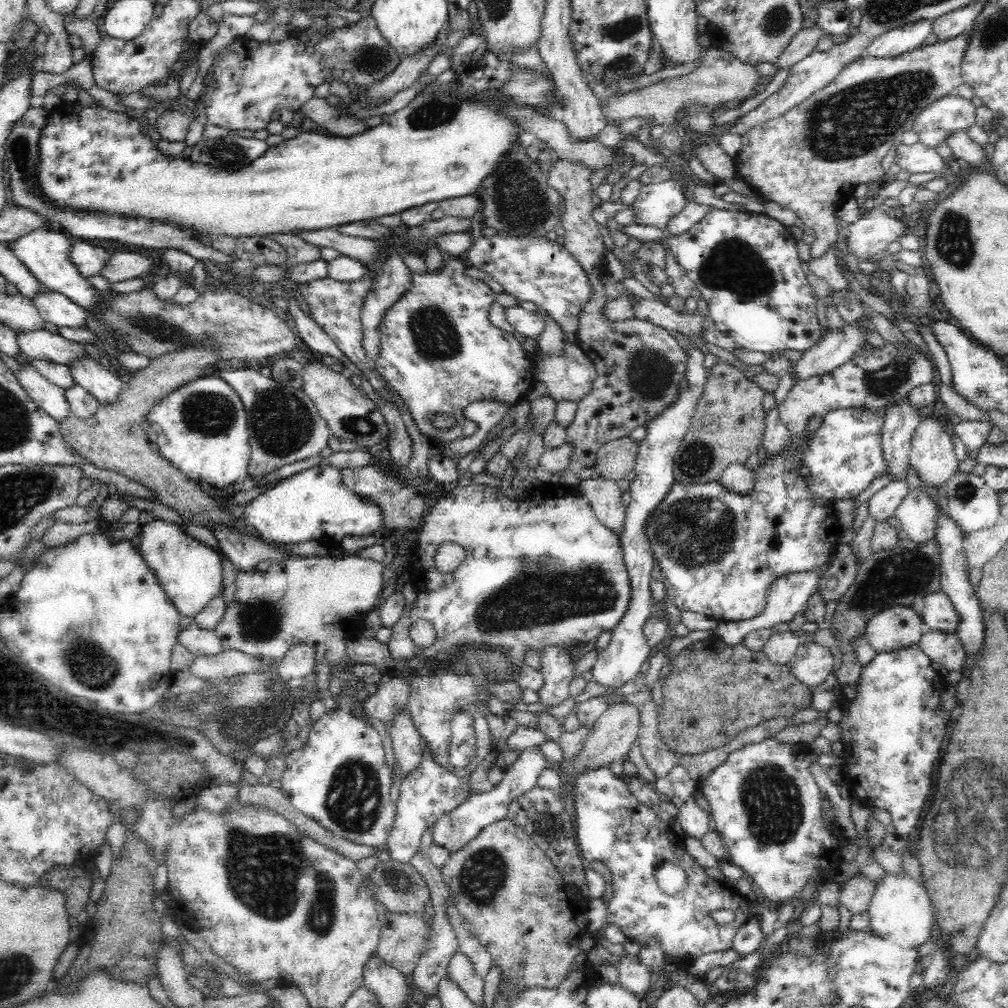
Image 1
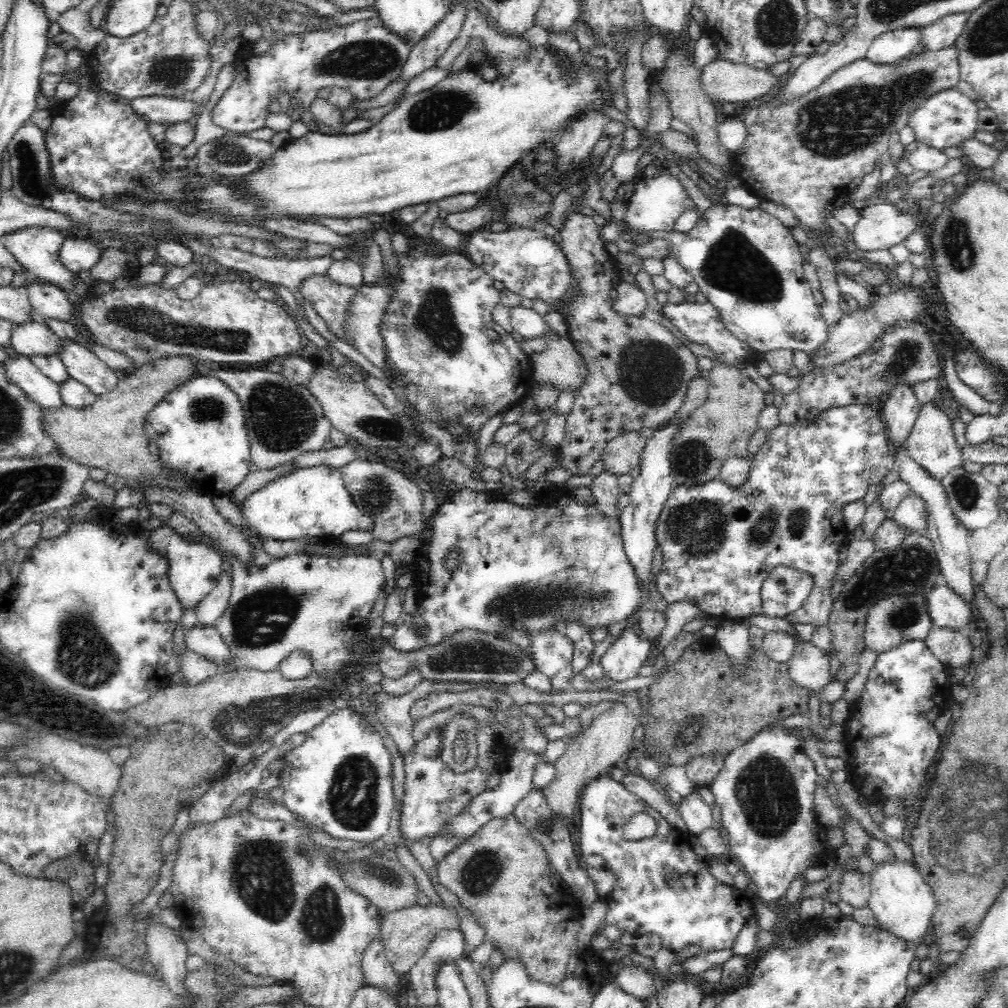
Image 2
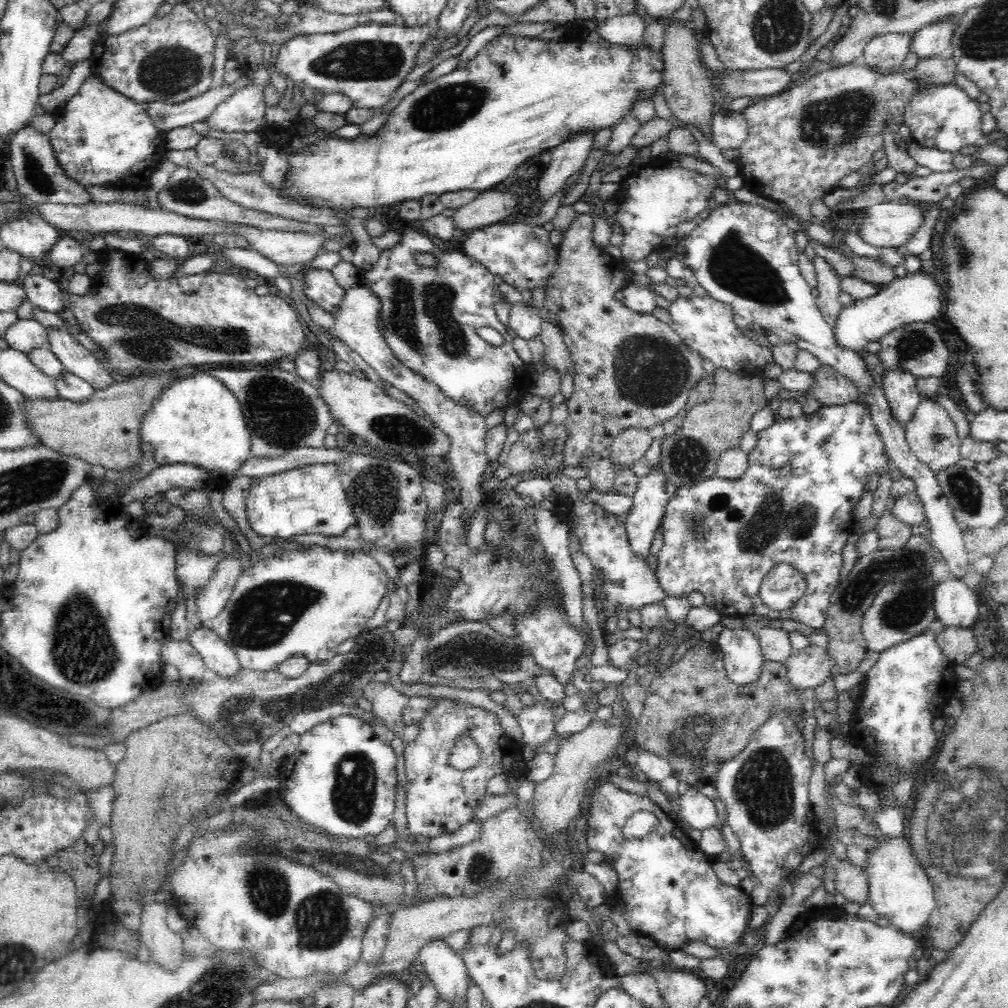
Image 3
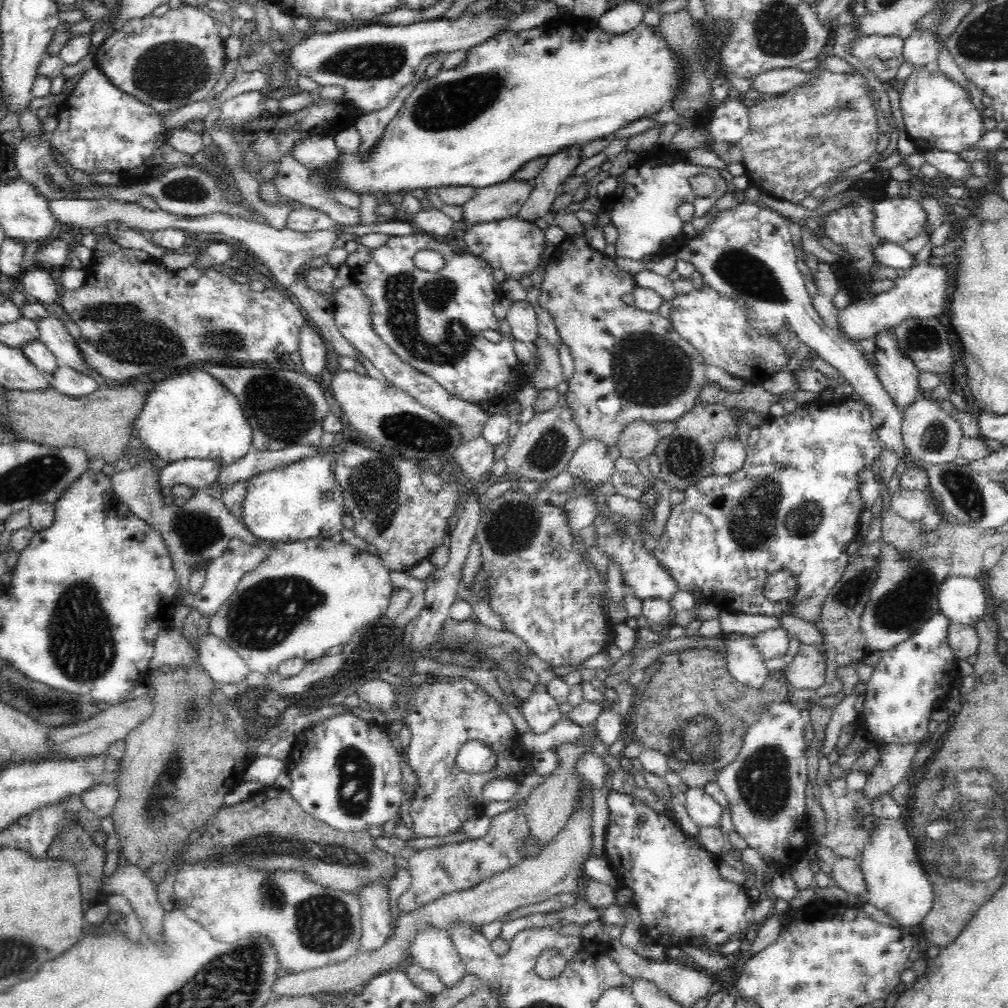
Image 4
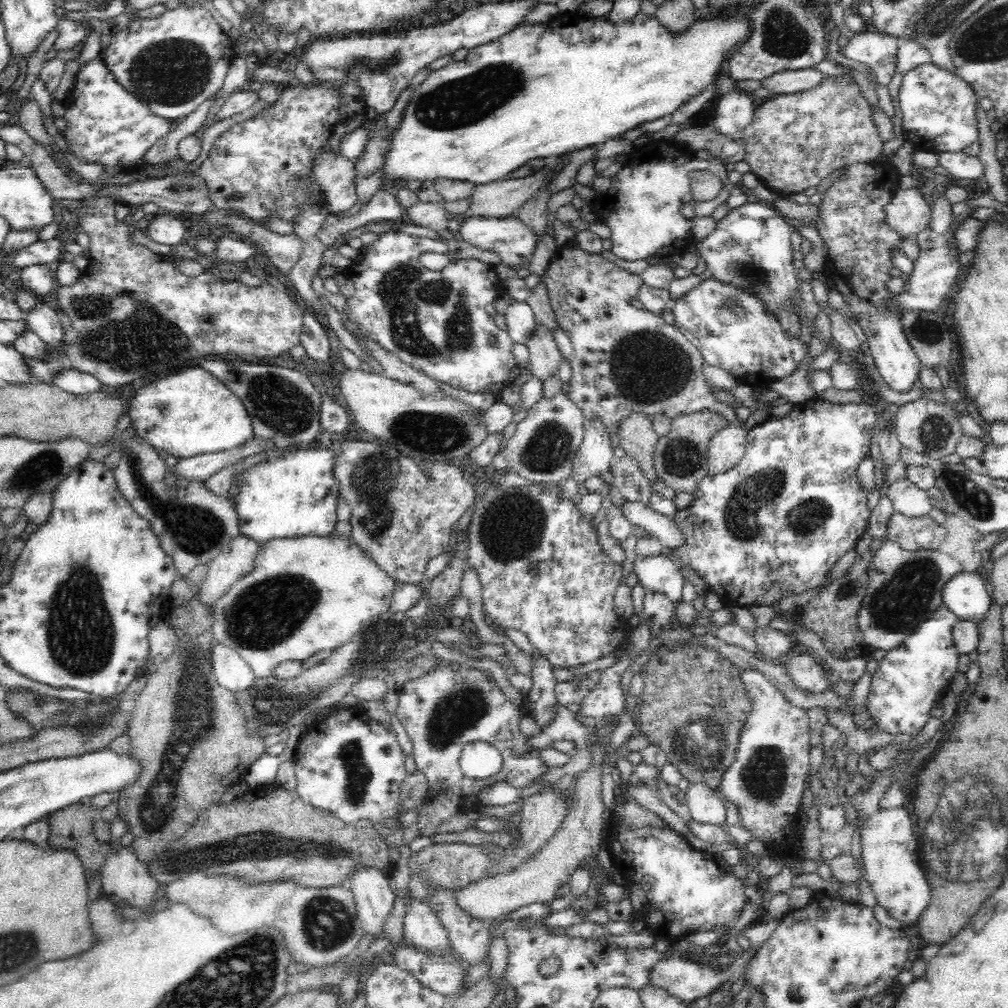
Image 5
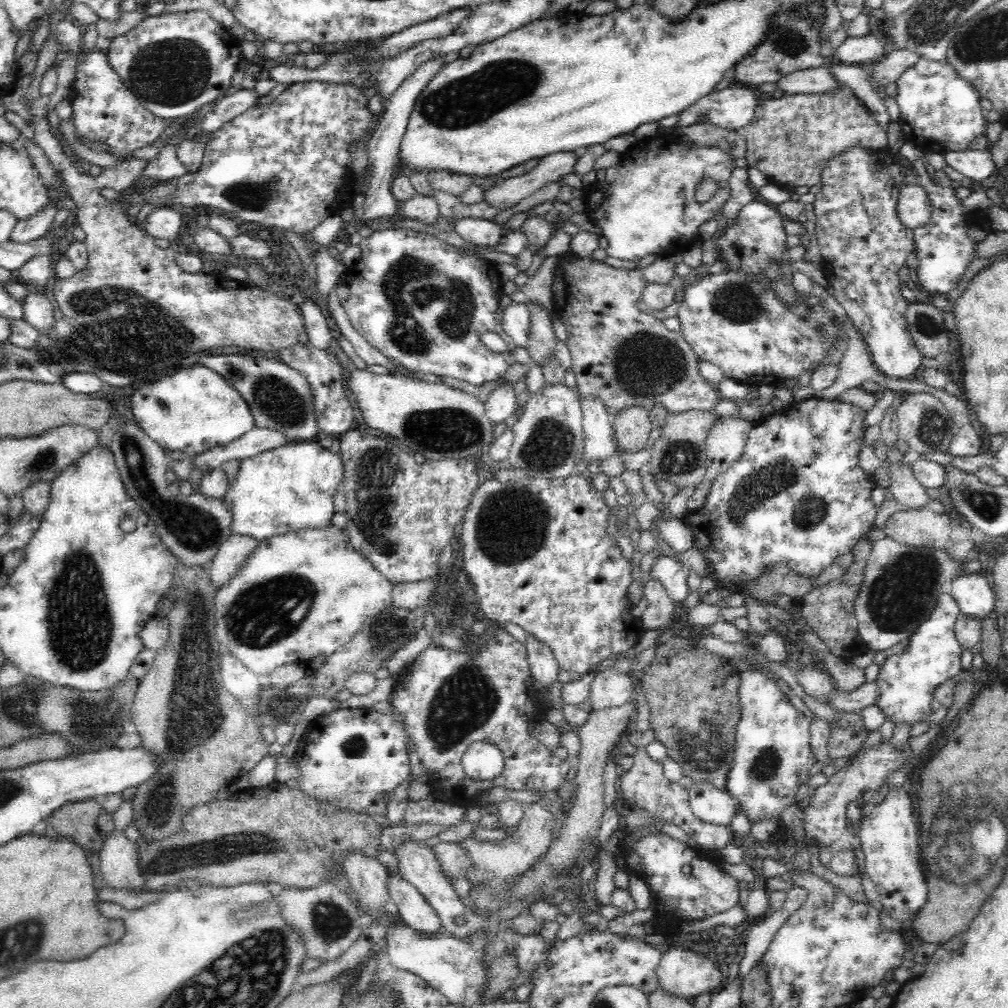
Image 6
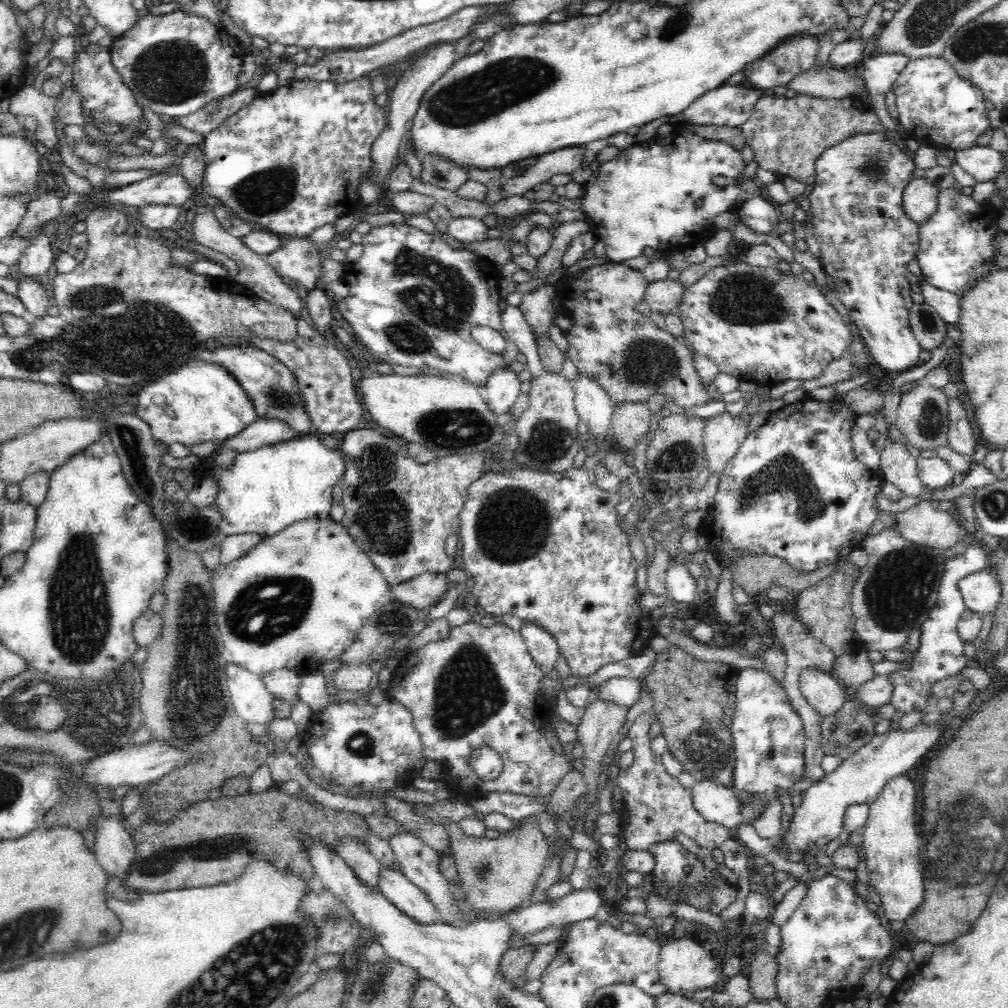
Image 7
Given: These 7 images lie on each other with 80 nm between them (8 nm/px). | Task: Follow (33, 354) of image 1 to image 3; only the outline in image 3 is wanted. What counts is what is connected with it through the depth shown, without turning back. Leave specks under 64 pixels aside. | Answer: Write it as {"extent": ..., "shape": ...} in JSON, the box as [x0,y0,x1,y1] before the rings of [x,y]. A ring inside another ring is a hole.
{"extent":[3,319,50,353],"shape":[[[18,319],[6,330],[3,345],[17,352],[30,353],[50,344],[47,328],[34,319]]]}

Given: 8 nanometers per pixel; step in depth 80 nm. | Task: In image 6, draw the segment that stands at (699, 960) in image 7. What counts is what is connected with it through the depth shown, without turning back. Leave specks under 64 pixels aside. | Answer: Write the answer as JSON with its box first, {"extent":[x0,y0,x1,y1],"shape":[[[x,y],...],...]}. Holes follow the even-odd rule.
{"extent":[655,946,722,999],"shape":[[[680,946],[664,952],[655,971],[658,986],[682,999],[694,999],[722,987],[722,973],[705,957],[705,953],[697,954]]]}

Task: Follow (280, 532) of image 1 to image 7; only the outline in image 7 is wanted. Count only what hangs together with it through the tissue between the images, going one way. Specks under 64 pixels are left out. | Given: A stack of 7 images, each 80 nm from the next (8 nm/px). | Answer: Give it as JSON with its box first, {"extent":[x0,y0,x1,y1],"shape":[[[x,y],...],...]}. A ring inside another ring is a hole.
{"extent":[196,433,345,537],"shape":[[[313,433],[306,436],[296,436],[277,445],[263,445],[262,448],[250,452],[238,453],[234,466],[224,470],[216,468],[214,462],[206,462],[206,468],[212,472],[196,472],[198,476],[214,479],[218,484],[218,496],[215,506],[223,517],[219,528],[226,536],[254,533],[261,537],[271,537],[282,529],[298,521],[324,521],[330,516],[332,508],[332,490],[345,474],[345,457],[336,449],[328,449],[321,441],[321,435]]]}

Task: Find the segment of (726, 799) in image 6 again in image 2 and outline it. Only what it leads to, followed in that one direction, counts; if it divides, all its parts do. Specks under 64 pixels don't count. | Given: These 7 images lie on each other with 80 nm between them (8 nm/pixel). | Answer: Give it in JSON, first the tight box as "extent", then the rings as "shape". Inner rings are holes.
{"extent":[676,793,715,837],"shape":[[[695,793],[683,798],[676,807],[685,823],[686,832],[691,836],[698,837],[715,825],[709,806]]]}

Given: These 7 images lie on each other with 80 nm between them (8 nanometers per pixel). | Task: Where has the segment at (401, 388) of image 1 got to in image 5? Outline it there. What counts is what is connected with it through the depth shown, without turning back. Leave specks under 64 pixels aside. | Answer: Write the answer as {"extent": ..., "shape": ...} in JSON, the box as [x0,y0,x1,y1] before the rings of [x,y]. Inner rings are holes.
{"extent":[344,231,519,395],"shape":[[[387,231],[382,238],[378,238],[373,244],[363,246],[362,249],[362,260],[360,260],[358,264],[353,264],[350,272],[346,273],[346,276],[355,284],[355,293],[347,300],[344,310],[345,314],[348,314],[360,327],[360,331],[362,331],[363,335],[377,343],[379,347],[386,349],[387,352],[398,356],[398,359],[402,360],[402,363],[426,374],[426,376],[440,384],[447,384],[452,386],[452,388],[482,395],[485,394],[485,392],[492,392],[492,385],[509,385],[510,374],[514,369],[519,368],[519,364],[516,362],[513,355],[514,342],[512,338],[507,332],[503,332],[496,326],[496,323],[494,323],[494,316],[497,314],[494,309],[494,304],[496,304],[496,299],[500,298],[503,293],[505,293],[505,286],[503,285],[503,281],[498,278],[498,275],[494,273],[494,266],[492,264],[475,258],[456,259],[455,261],[450,261],[440,272],[430,271],[418,263],[418,256],[420,256],[422,252],[448,254],[446,244],[432,238],[396,234],[395,231]],[[489,334],[497,337],[496,343],[491,343]]]}

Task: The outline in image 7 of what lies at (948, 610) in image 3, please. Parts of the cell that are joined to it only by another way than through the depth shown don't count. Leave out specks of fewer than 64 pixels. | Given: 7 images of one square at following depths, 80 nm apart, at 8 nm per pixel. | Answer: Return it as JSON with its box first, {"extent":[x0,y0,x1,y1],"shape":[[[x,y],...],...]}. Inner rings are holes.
{"extent":[957,568,1000,617],"shape":[[[984,568],[965,576],[957,584],[965,609],[976,612],[981,617],[993,614],[1000,602],[1000,585],[998,579],[990,574],[991,571],[993,570]]]}

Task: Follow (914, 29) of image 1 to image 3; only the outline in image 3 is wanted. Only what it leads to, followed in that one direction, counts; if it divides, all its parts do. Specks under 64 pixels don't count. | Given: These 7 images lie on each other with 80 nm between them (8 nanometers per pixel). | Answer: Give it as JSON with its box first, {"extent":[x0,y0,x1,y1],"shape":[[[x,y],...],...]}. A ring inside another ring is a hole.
{"extent":[861,33,913,74],"shape":[[[888,33],[875,36],[865,46],[861,60],[880,74],[892,74],[901,68],[911,51],[913,34]]]}

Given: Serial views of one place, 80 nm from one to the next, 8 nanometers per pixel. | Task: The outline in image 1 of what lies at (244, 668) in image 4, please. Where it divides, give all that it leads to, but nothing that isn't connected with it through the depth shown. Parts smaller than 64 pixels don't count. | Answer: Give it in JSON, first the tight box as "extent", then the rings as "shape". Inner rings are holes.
{"extent":[176,621,223,657],"shape":[[[195,621],[178,632],[176,642],[182,643],[184,648],[196,657],[217,655],[218,652],[223,650],[217,633],[210,631],[210,629],[200,629]]]}

